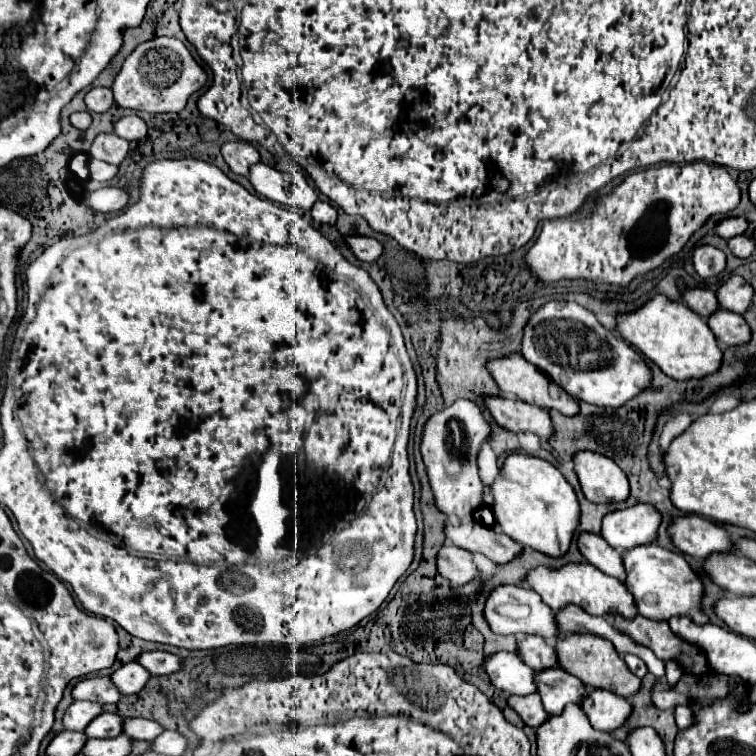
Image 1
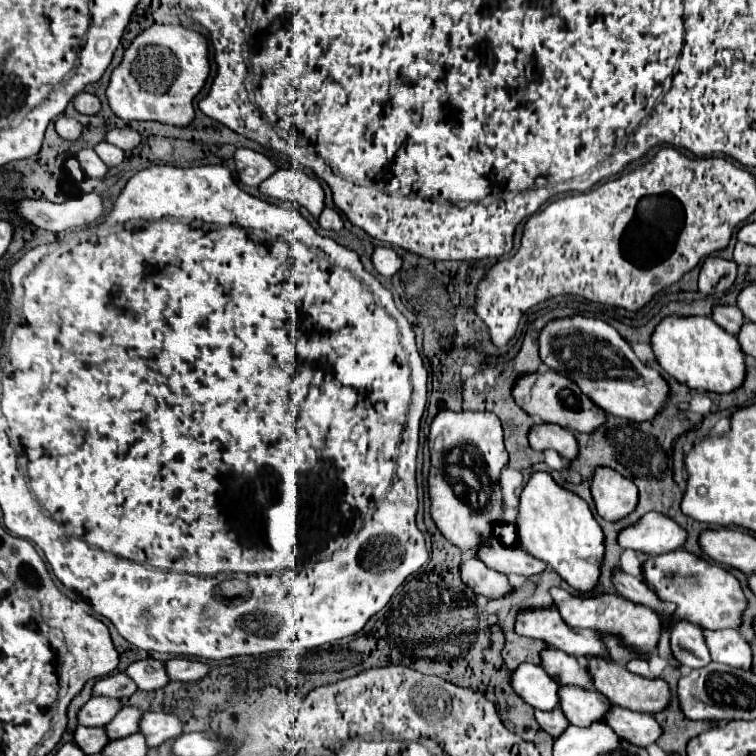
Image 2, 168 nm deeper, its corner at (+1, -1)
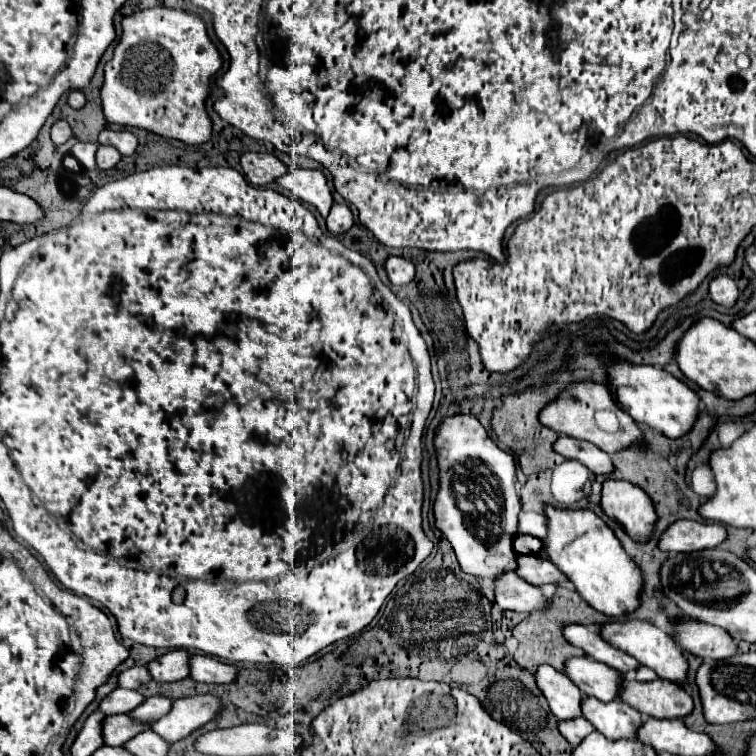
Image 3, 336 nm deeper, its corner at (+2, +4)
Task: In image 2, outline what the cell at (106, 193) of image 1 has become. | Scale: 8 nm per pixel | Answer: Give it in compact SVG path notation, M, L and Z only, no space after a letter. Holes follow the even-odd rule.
M84 194L82 198L54 204L48 200L22 200L16 204L16 214L40 230L64 232L68 228L88 226L102 216L102 198L98 194Z

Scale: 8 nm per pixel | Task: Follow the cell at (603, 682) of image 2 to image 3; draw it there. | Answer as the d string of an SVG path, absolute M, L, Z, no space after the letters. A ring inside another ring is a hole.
M621 677L619 697L633 705L639 713L659 719L679 719L693 711L693 699L673 681L649 681L641 683L635 679Z

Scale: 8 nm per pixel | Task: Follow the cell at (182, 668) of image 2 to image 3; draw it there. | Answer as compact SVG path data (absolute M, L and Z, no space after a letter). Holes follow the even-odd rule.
M191 655L189 677L201 683L231 683L237 675L233 665L221 663L209 655Z

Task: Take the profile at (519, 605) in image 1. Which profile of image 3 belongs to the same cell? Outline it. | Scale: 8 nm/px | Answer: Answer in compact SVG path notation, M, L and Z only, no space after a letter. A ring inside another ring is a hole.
M573 623L573 625L565 625L561 631L563 631L563 637L571 645L583 649L587 657L591 657L595 661L601 661L601 663L609 665L611 669L615 669L615 671L619 671L623 675L631 673L631 671L635 671L639 667L635 657L615 649L613 645L603 641L595 629L587 627L587 625Z

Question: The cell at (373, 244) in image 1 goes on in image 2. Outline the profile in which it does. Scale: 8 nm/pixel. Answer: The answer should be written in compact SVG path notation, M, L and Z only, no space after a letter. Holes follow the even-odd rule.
M384 246L376 248L372 254L372 262L374 262L374 268L386 278L402 270L402 258L392 248L384 248Z

